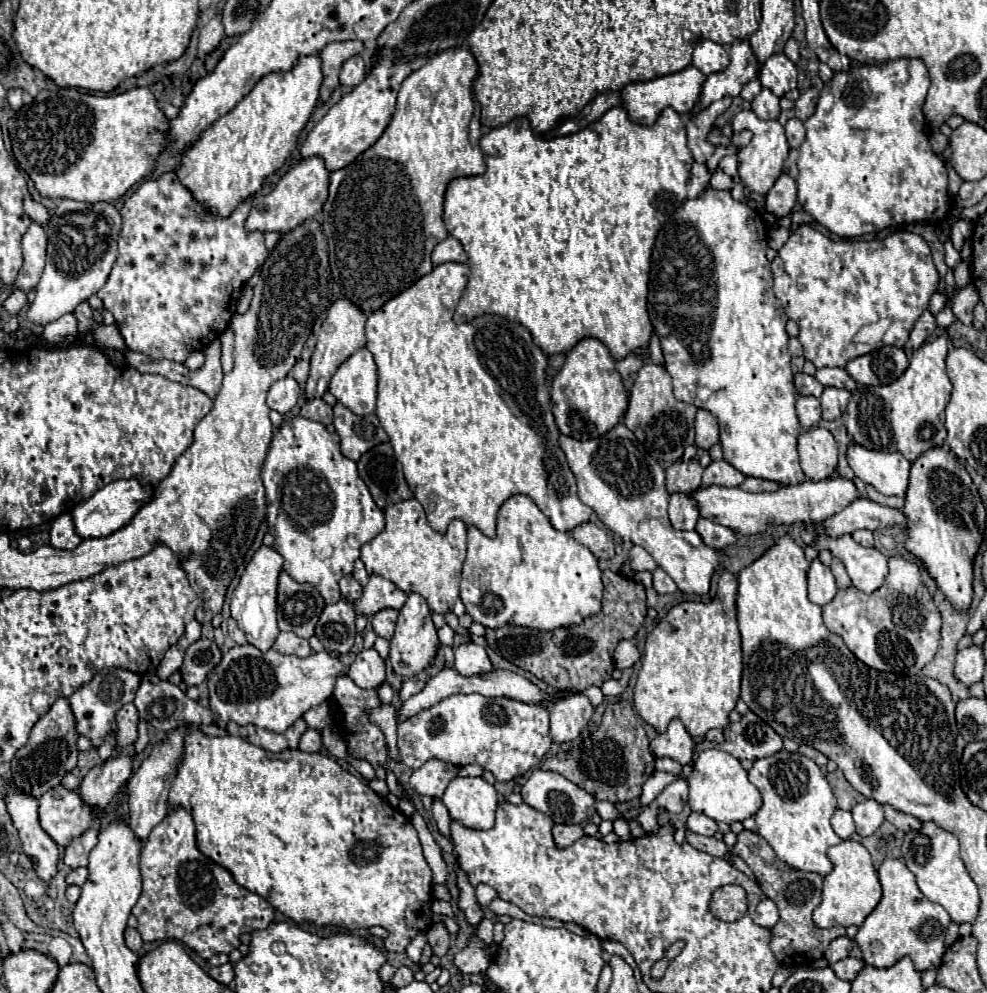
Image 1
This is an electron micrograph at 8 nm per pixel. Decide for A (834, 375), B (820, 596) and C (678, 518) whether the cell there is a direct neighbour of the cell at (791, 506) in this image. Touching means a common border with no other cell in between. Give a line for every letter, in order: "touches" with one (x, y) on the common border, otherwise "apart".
A: apart
B: apart
C: touches (695, 504)

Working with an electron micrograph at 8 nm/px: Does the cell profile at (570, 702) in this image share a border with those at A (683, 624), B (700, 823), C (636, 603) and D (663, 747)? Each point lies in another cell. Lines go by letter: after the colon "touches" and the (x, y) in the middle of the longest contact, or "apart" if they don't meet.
A: apart
B: apart
C: touches (574, 691)
D: apart

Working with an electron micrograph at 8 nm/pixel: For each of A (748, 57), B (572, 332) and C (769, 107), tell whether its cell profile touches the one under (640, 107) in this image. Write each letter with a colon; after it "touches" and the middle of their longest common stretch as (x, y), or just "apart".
A: touches (700, 96)
B: touches (656, 118)
C: apart

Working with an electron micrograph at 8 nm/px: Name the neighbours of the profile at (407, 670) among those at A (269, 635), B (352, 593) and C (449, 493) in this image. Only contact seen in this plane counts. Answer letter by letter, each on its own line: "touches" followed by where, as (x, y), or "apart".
A: apart
B: apart
C: apart

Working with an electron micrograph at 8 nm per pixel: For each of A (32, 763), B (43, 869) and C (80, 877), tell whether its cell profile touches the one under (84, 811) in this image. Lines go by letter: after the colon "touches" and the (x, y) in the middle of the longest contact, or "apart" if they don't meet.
A: touches (48, 790)
B: touches (42, 827)
C: apart

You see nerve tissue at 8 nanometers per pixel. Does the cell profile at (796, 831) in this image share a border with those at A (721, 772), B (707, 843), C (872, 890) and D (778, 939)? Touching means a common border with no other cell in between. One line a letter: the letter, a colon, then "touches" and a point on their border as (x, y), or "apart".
A: touches (758, 791)
B: apart
C: touches (829, 859)
D: touches (784, 861)

